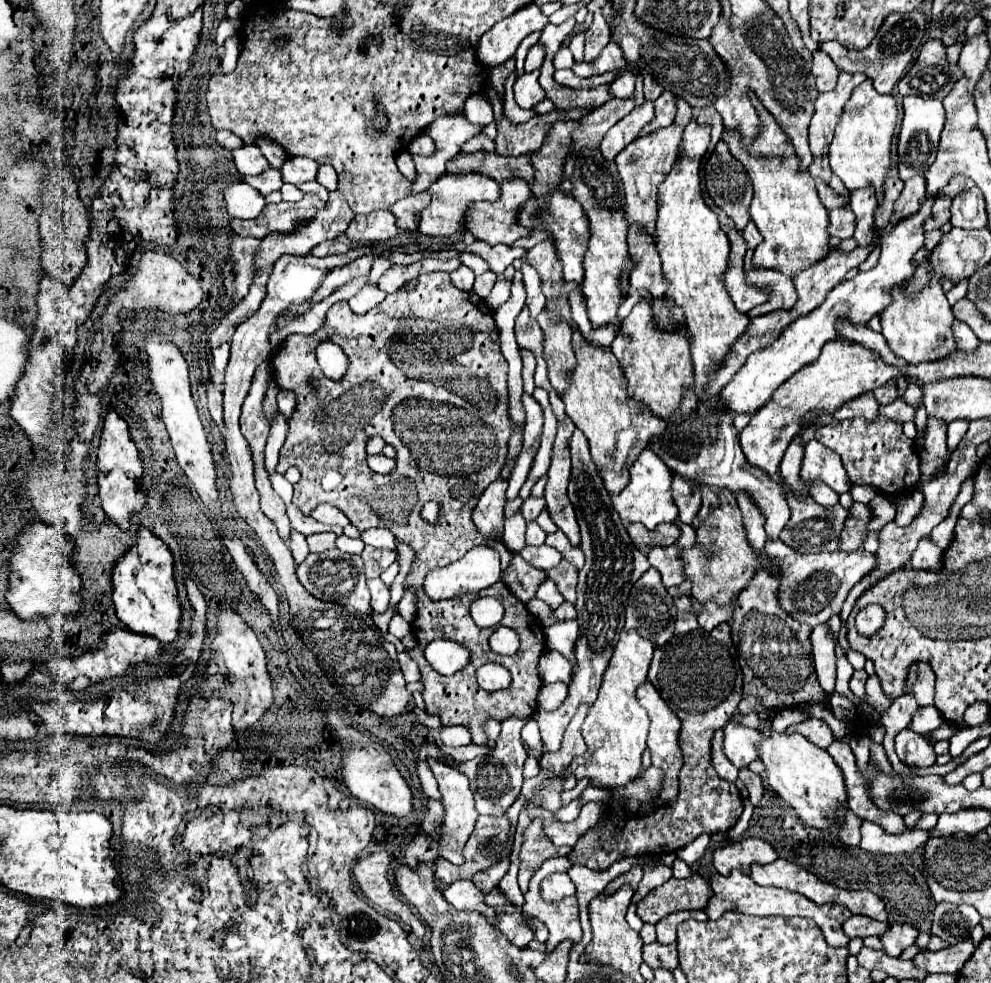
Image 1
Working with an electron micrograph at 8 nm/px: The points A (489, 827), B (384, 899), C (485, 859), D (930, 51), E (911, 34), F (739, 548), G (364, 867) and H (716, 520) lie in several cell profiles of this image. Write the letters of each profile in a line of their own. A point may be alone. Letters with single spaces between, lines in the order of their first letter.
A C
B G
D
E
F H

